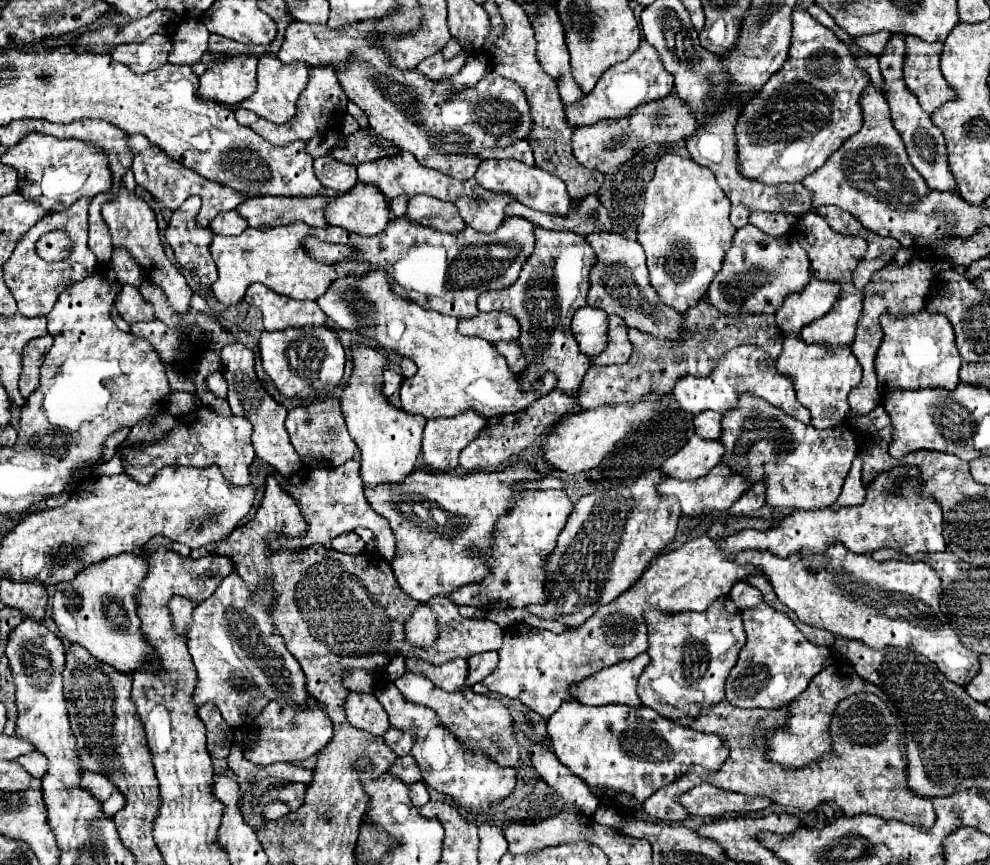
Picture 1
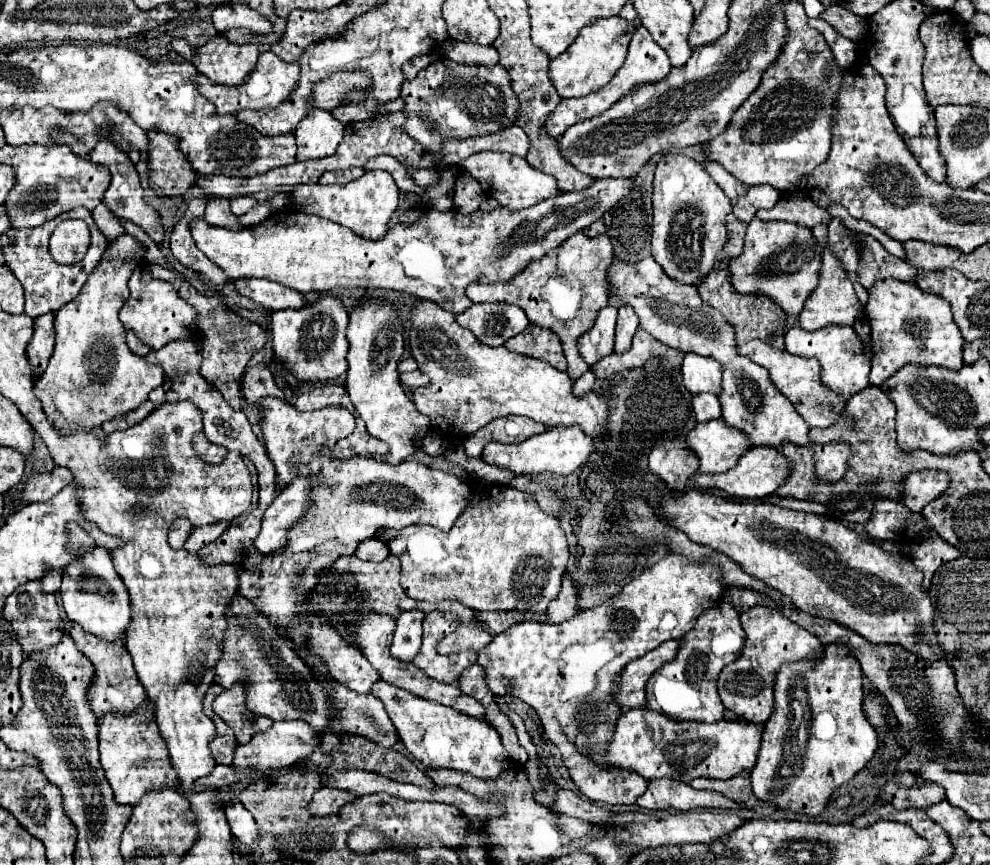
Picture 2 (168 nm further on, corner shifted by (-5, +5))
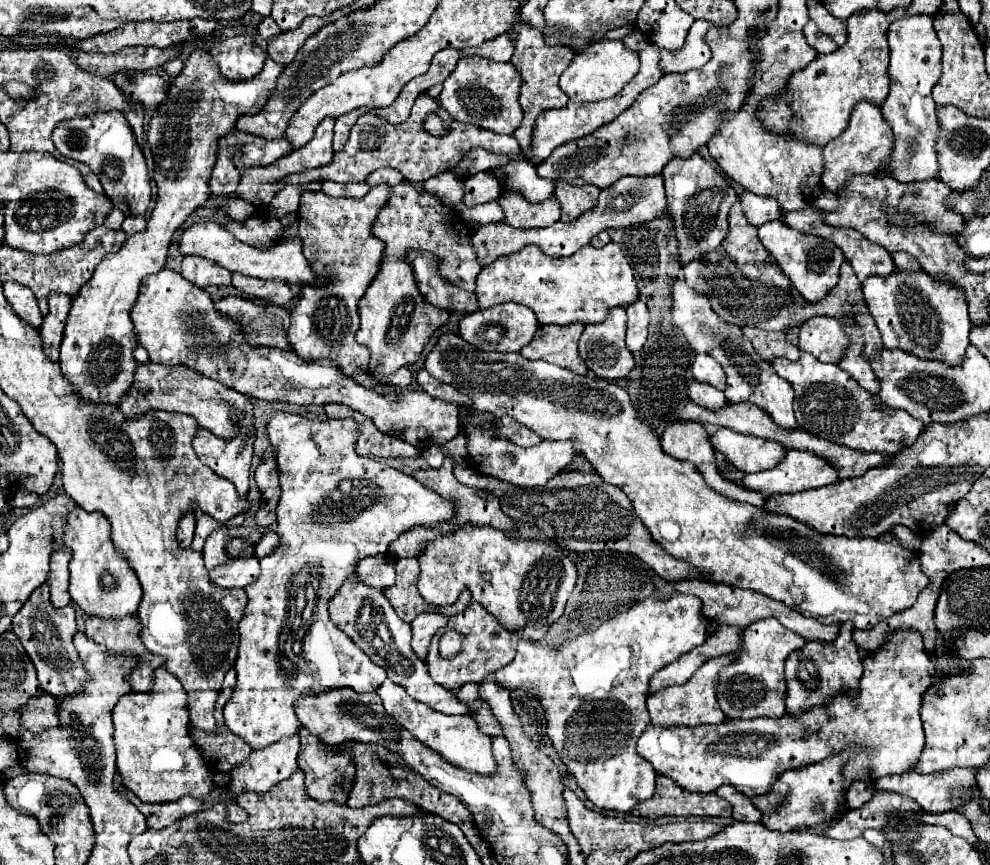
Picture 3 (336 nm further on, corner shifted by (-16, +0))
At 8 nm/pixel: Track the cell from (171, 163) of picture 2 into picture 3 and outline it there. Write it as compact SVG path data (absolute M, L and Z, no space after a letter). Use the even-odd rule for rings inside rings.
M196 48L184 62L182 72L170 84L168 98L154 110L148 124L148 144L156 162L154 180L158 198L146 222L146 230L130 236L118 252L108 254L72 300L58 362L66 380L80 390L80 398L118 404L132 386L138 362L132 356L136 342L132 340L134 328L130 308L136 302L138 286L146 274L164 268L172 234L210 198L208 180L216 162L218 138L234 128L240 114L256 114L262 110L282 70L284 66L268 58L256 78L248 82L228 82L220 74L216 62L212 62L210 52L206 48Z

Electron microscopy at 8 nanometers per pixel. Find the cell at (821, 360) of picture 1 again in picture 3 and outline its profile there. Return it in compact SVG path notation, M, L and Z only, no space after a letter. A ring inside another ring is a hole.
M812 318L800 330L800 350L814 354L820 362L838 364L848 348L848 336L834 318Z

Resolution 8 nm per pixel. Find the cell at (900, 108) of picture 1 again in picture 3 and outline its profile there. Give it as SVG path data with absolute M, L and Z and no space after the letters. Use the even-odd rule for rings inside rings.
M910 16L892 22L888 30L890 44L890 94L882 104L882 118L894 134L894 146L880 168L880 178L890 176L902 184L938 178L936 160L936 104L932 100L932 88L942 74L942 46L932 26L932 16Z

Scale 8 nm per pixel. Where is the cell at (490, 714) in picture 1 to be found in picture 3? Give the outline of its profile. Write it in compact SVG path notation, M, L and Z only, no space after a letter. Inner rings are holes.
M352 574L340 586L338 594L330 600L328 610L330 610L332 622L356 646L360 646L374 664L382 666L386 670L388 678L394 684L402 686L414 700L434 708L436 712L468 714L468 706L458 702L456 696L450 690L446 690L446 688L442 688L442 686L432 682L432 678L426 672L426 664L420 658L416 658L416 654L412 652L412 646L410 646L410 624L406 624L404 620L398 618L398 614L394 612L394 608L390 606L390 602L384 598L384 594L380 590L364 586L356 578L356 574Z

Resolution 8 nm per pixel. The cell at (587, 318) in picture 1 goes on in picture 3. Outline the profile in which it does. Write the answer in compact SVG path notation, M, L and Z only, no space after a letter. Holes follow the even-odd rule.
M612 308L608 318L600 324L588 324L584 326L584 332L578 342L578 352L580 358L586 362L586 366L604 380L620 380L630 374L634 368L634 356L624 344L626 336L626 310L624 308Z

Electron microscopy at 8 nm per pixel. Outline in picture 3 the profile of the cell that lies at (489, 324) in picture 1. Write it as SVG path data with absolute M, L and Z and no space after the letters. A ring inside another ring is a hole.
M498 304L486 310L476 310L472 314L466 314L460 320L460 330L458 334L472 346L476 346L478 350L486 350L486 352L520 352L534 336L538 328L538 320L534 316L534 312L528 306L522 304Z

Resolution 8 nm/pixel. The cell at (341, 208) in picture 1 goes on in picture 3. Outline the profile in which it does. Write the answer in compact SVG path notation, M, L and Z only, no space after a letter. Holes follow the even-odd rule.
M380 184L360 198L330 198L322 192L306 192L300 202L300 228L298 238L304 246L304 256L312 262L314 270L328 270L332 282L328 286L314 286L312 294L298 294L296 306L292 308L292 324L288 340L294 352L302 360L330 358L346 376L360 376L368 372L370 354L366 346L354 340L360 326L358 302L366 292L366 286L374 280L380 268L384 242L372 236L372 224L380 208L390 198L390 186Z

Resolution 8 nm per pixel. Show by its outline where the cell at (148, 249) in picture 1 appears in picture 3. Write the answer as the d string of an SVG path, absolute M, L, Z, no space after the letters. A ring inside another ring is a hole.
M112 110L112 114L88 114L88 118L58 122L52 132L52 142L62 156L90 166L90 170L100 178L114 208L124 210L126 216L144 216L150 204L150 176L144 154L124 114Z

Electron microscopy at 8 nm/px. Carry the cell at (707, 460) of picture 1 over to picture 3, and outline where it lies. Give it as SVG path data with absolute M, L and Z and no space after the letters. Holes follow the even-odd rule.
M720 428L710 438L710 442L718 452L726 456L730 464L734 464L742 472L770 470L772 466L778 466L780 458L784 458L786 454L786 448L778 442L748 434L736 434L728 428Z

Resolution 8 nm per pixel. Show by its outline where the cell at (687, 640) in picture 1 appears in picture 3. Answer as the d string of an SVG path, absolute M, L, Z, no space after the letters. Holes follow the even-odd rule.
M740 650L734 654L726 654L722 658L712 658L710 662L702 664L686 684L670 686L670 688L664 688L664 690L650 694L646 704L648 704L652 724L664 726L664 728L668 728L668 726L692 726L694 728L700 724L722 724L722 722L726 722L726 716L724 716L724 712L720 712L718 700L716 700L718 672L722 666L732 664L738 654L740 654Z

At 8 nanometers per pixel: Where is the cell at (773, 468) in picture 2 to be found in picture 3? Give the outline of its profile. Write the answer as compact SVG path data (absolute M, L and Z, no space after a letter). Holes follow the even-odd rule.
M788 450L786 458L772 470L746 474L744 488L756 490L764 496L794 494L810 488L822 488L836 482L836 470L808 452Z

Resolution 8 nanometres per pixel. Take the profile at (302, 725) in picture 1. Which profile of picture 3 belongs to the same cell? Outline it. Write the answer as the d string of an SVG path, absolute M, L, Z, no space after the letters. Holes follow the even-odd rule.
M300 736L282 738L264 750L252 750L252 754L244 762L240 762L240 766L236 766L236 770L230 770L230 780L224 788L234 796L248 792L248 790L250 792L268 792L274 784L286 780L290 774L294 774L298 770L298 762L296 762L298 750L300 750Z

